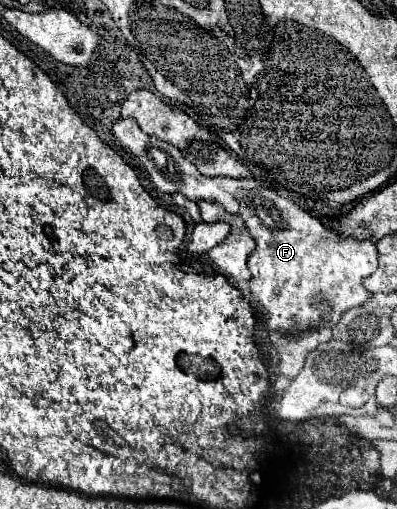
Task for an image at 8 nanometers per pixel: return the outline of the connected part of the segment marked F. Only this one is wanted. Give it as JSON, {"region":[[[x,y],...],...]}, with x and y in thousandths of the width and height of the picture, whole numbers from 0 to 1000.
{"region":[[[338,232],[297,236],[282,248],[282,259],[363,322],[363,330],[383,346],[388,365],[403,377],[418,377],[418,381],[453,377],[494,401],[509,397],[509,393],[534,397],[534,401],[554,401],[569,417],[599,420],[615,432],[630,464],[645,475],[640,495],[625,503],[625,527],[635,534],[625,566],[640,578],[640,585],[650,589],[650,597],[665,601],[665,609],[670,609],[670,644],[675,644],[680,656],[685,652],[761,656],[781,644],[806,644],[806,640],[836,644],[841,637],[851,637],[861,613],[872,613],[892,601],[912,601],[937,582],[912,562],[912,546],[932,542],[952,527],[952,495],[947,495],[947,479],[937,472],[902,475],[902,472],[856,468],[836,452],[821,452],[801,436],[801,428],[791,428],[781,417],[761,413],[746,397],[736,397],[725,389],[710,389],[695,373],[680,373],[680,369],[660,365],[640,350],[569,350],[569,346],[524,350],[524,346],[509,346],[499,338],[499,330],[489,330],[489,322],[479,322],[448,299],[448,291],[438,291],[438,287],[428,287],[408,275],[393,275],[388,267],[363,263],[348,251]]]}

